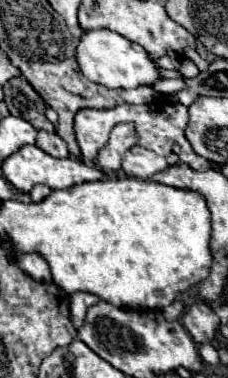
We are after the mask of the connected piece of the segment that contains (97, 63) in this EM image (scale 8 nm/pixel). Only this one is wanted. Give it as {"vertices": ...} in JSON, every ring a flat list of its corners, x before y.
{"vertices":[[110,29,84,31,84,35,80,37,76,45,76,61,86,79,106,85,110,89,118,89,118,87,130,89,138,85,154,85,160,79,158,69,154,61,148,57,148,53,140,45,128,41,126,37,120,37,118,33]]}

